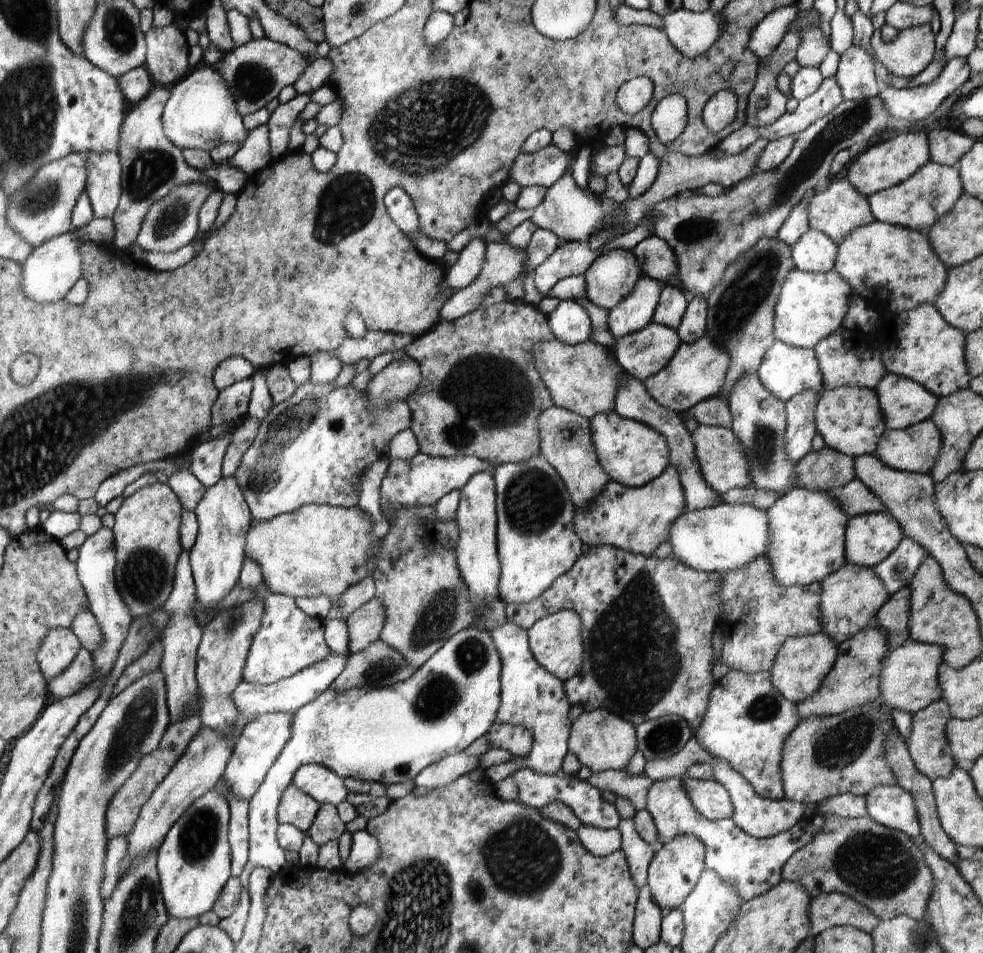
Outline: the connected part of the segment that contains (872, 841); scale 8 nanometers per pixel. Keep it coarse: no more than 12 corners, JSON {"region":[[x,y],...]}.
{"region":[[830,816],[785,865],[812,897],[880,921],[924,918],[935,878],[917,840]]}

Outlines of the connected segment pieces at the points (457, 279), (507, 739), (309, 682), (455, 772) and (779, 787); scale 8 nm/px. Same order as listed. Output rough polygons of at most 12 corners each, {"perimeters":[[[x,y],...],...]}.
{"perimeters":[[[472,240],[448,268],[444,282],[468,290],[480,276],[486,244]],[[494,724],[491,748],[527,756],[534,742],[526,726]],[[332,653],[269,685],[244,680],[234,702],[246,714],[294,715],[330,688],[348,656]],[[463,751],[419,772],[412,786],[442,788],[475,768],[480,756]],[[730,669],[694,735],[760,798],[785,797],[800,721],[771,672]]]}

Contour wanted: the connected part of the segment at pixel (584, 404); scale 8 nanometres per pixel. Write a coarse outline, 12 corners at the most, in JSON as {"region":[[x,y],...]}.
{"region":[[592,341],[532,346],[557,407],[614,412],[625,372]]}

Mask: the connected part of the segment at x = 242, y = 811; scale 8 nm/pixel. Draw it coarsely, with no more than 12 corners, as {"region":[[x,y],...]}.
{"region":[[230,800],[230,842],[233,876],[248,866],[248,806]]}

